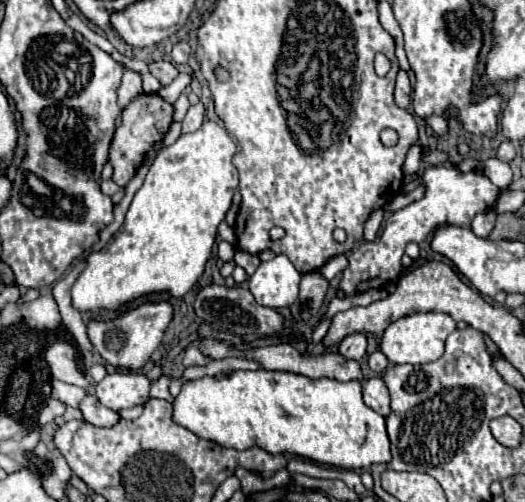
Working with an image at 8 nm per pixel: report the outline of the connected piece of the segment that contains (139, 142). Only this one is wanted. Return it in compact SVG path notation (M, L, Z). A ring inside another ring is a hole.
M144 93L144 95L136 97L122 111L122 125L114 133L114 139L112 139L112 145L110 145L110 155L108 155L108 161L114 167L112 179L120 187L124 187L134 177L134 173L142 165L144 155L148 153L150 147L154 147L158 141L162 141L170 123L172 123L172 105L166 103L164 99L160 99L158 95L146 95Z

